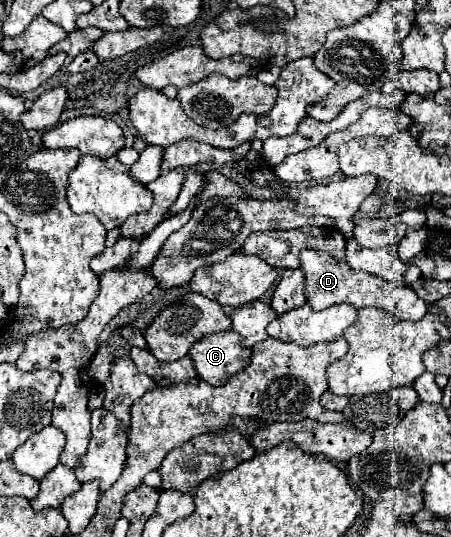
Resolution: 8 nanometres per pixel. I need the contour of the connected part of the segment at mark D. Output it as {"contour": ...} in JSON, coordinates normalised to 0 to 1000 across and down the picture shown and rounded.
{"contour":[[[670,466],[665,469],[665,503],[674,507],[674,547],[678,562],[696,577],[718,577],[741,566],[780,566],[785,574],[838,570],[869,588],[891,588],[891,596],[931,596],[945,585],[945,562],[936,562],[905,529],[882,529],[825,514],[812,507],[785,507],[767,484],[736,480],[710,466]]]}

